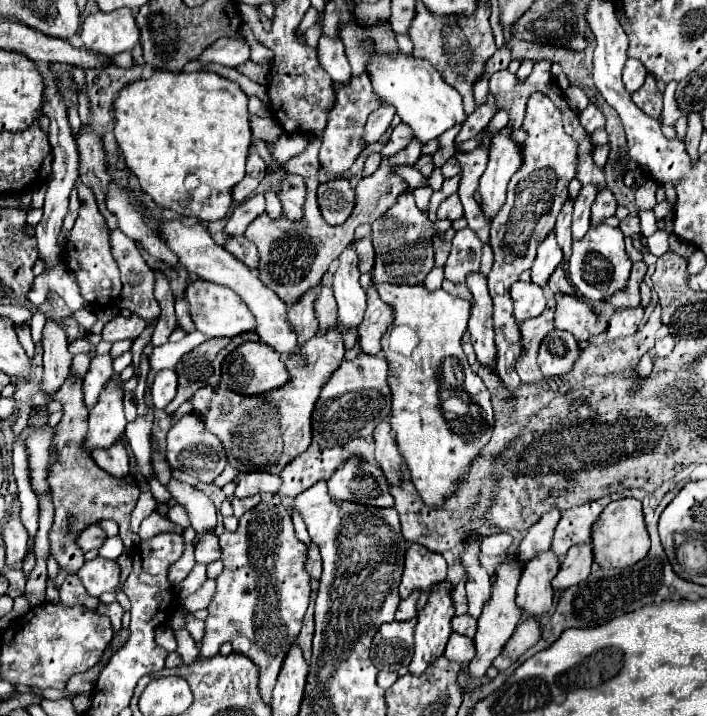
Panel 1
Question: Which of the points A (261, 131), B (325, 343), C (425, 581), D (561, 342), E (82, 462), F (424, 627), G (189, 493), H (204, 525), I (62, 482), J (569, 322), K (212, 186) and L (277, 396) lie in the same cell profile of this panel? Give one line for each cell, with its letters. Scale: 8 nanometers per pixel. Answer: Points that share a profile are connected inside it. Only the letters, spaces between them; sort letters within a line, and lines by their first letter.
A
B L
C
D
E I
F
G H
J
K

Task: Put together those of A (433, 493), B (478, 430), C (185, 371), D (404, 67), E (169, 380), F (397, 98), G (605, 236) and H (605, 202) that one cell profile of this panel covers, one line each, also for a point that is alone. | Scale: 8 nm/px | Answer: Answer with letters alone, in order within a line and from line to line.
A B
C
D F
E
G
H

